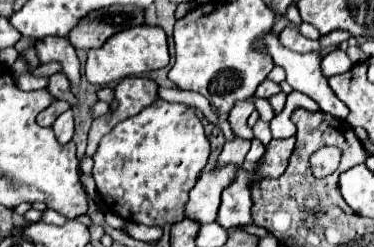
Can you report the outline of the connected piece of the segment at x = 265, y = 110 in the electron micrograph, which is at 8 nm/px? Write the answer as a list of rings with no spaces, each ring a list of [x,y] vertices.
[[[254,98],[253,102],[256,110],[260,114],[260,118],[263,121],[270,122],[275,114],[268,100],[263,98]]]

